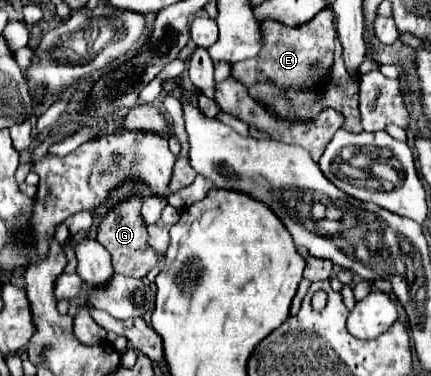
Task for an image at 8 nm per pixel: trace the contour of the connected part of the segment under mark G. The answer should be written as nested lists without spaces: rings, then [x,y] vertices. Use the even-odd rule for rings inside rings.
[[[133,194],[127,200],[119,202],[115,208],[107,212],[107,216],[97,226],[97,240],[109,250],[113,258],[113,268],[117,274],[143,278],[153,266],[159,266],[159,254],[147,244],[147,226],[141,216],[141,194]]]

